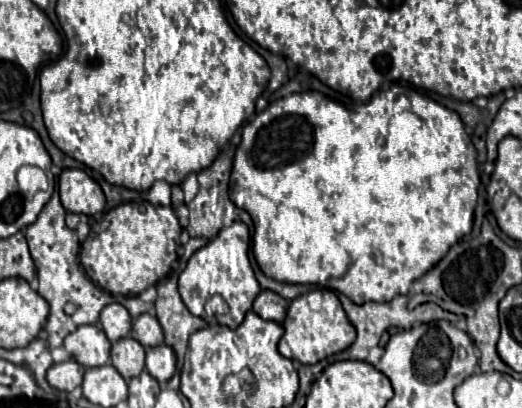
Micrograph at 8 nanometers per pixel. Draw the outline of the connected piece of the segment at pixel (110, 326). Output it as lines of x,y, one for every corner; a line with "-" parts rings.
108,304
100,312
100,324
102,324
102,330
110,342
130,336
130,330
132,330
130,314
122,304

